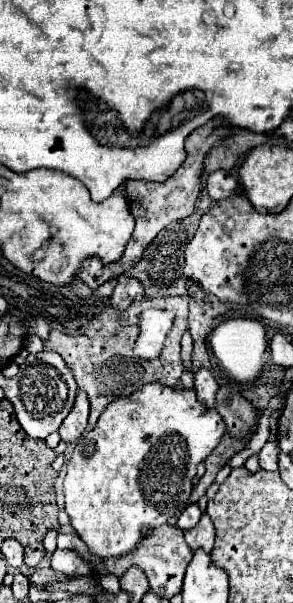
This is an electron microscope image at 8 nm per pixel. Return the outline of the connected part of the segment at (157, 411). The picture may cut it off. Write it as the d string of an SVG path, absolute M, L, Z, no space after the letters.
M149 383L149 385L143 385L141 391L137 391L133 395L121 397L121 399L113 401L101 413L95 429L89 431L85 437L79 437L77 447L75 447L75 451L73 451L73 455L71 455L69 463L67 463L67 475L65 475L65 481L63 481L65 511L67 511L69 519L71 519L71 525L77 531L77 535L87 543L89 553L93 557L101 557L101 559L107 559L107 557L123 557L123 555L131 553L133 549L137 549L137 545L143 539L143 527L155 529L155 527L165 525L171 517L181 515L183 509L187 507L187 501L189 501L189 495L191 495L191 489L193 489L193 477L195 477L197 463L201 463L217 447L217 443L221 441L223 433L225 433L225 423L219 417L219 413L215 409L207 409L203 403L199 403L193 389L181 389L179 391L179 389L169 389L169 387L161 385L161 383Z

